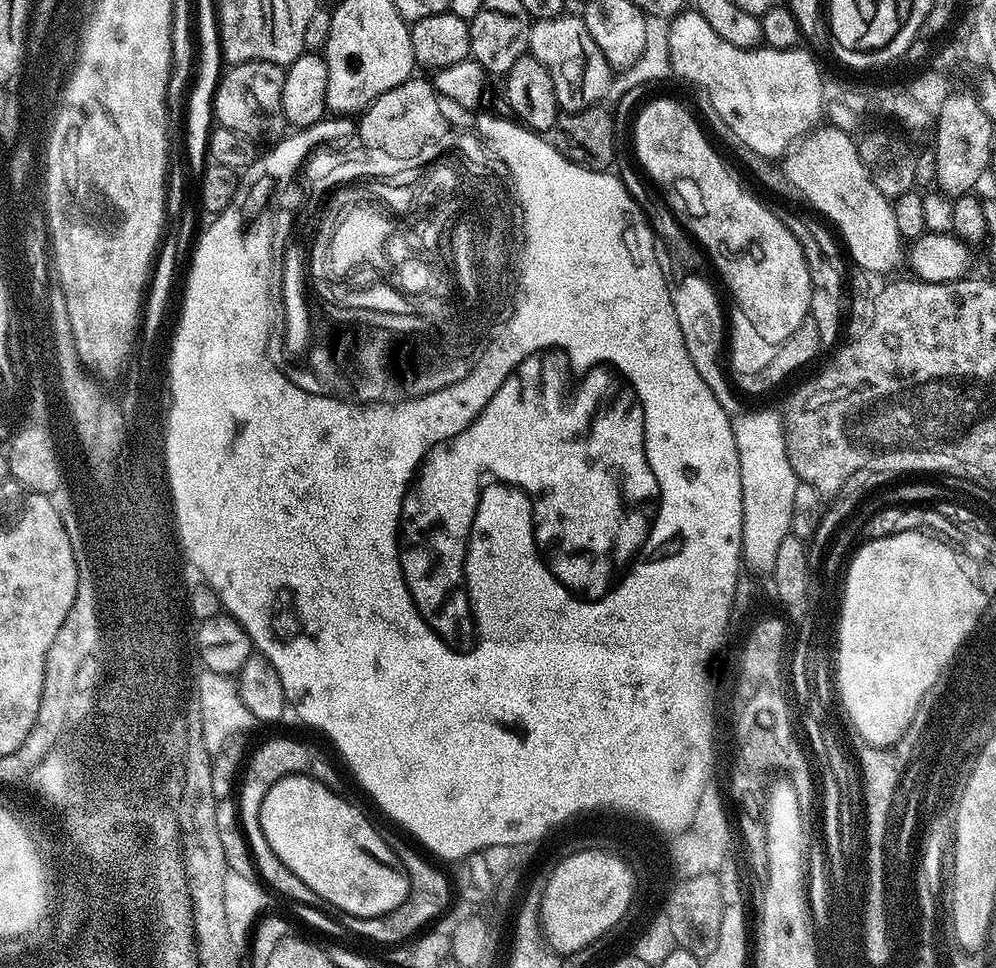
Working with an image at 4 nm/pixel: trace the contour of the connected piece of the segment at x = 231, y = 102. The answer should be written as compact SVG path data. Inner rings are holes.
M242 62L233 64L221 75L216 86L216 97L212 99L214 120L219 127L238 130L238 134L246 134L246 138L257 142L275 142L285 135L286 121L282 110L282 88L284 82L285 65L274 62Z

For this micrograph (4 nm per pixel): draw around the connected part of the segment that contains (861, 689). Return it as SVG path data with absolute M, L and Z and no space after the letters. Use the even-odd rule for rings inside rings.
M907 530L894 533L892 536L879 537L877 540L869 540L861 543L862 546L847 561L846 575L842 580L843 599L840 602L842 608L842 635L841 635L841 686L840 695L841 704L849 714L850 722L856 728L858 734L866 739L870 744L880 748L890 748L900 741L900 736L906 734L907 728L904 727L912 717L914 711L914 702L920 698L920 692L925 692L928 684L936 680L936 671L944 668L944 660L949 660L954 650L954 645L960 643L960 640L968 633L970 621L975 617L975 611L978 608L978 593L976 588L971 588L972 580L964 576L964 572L956 569L956 560L951 560L948 552L944 552L941 547L943 539L923 536L919 530Z

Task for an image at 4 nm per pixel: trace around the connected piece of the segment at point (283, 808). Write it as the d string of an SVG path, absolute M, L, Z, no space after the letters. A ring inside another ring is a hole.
M287 776L270 786L266 798L262 798L262 834L270 850L274 850L274 854L278 854L278 858L282 858L314 894L321 896L325 905L333 904L337 913L346 916L385 916L402 906L407 898L408 876L400 866L393 845L388 845L376 833L375 826L350 801L343 800L328 788L331 787L327 783L311 780L308 776Z

